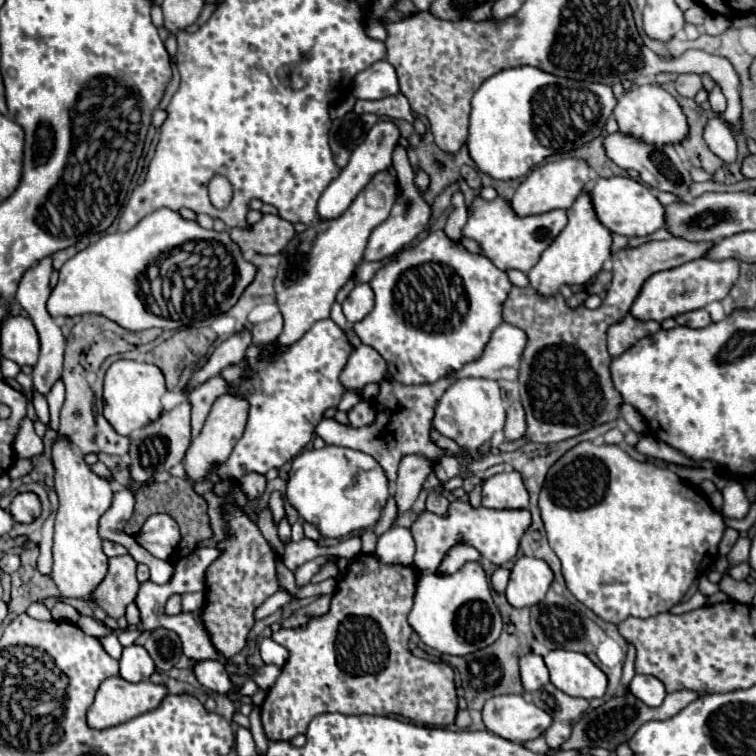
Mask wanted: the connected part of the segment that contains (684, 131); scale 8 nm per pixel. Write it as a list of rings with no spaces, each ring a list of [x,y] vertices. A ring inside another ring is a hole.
[[[640,85],[626,91],[614,107],[614,117],[620,131],[628,131],[646,143],[680,143],[688,135],[688,121],[676,99],[660,85]]]

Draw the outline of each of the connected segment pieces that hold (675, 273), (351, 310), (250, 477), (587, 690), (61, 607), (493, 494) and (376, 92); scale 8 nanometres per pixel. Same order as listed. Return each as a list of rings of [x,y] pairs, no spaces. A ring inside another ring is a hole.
[[[708,257],[688,261],[674,269],[658,271],[644,281],[638,297],[632,303],[630,313],[636,315],[636,319],[654,319],[662,323],[668,317],[676,317],[676,315],[682,315],[694,309],[702,309],[712,301],[722,301],[730,293],[730,287],[738,279],[738,271],[740,267],[736,259],[716,261]]]
[[[360,283],[356,285],[350,295],[346,297],[346,301],[342,303],[344,315],[350,323],[358,323],[362,321],[374,307],[374,293],[370,289],[368,283]]]
[[[248,473],[242,477],[242,491],[250,501],[258,499],[264,493],[264,489],[266,489],[266,477],[264,475]]]
[[[556,649],[544,657],[550,681],[564,693],[582,699],[602,697],[608,677],[584,653]]]
[[[56,603],[50,609],[50,615],[56,621],[68,621],[68,623],[78,623],[78,619],[80,619],[80,613],[72,605],[68,605],[68,603]]]
[[[500,473],[482,487],[482,505],[488,509],[528,509],[528,491],[520,473]]]
[[[376,61],[368,69],[360,71],[354,77],[354,89],[352,95],[356,99],[384,99],[390,95],[396,95],[400,91],[396,69],[388,61]]]

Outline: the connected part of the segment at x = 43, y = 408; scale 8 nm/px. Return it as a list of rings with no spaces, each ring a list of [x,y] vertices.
[[[34,391],[32,405],[34,405],[36,413],[38,413],[38,419],[40,419],[44,425],[48,425],[48,423],[50,423],[50,413],[48,413],[48,403],[46,403],[46,399],[44,399],[42,395],[36,395],[36,391]]]

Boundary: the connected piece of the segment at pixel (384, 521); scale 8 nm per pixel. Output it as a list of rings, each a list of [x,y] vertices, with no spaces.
[[[394,493],[390,495],[384,511],[382,511],[382,517],[378,521],[378,525],[374,525],[374,535],[380,537],[382,533],[386,533],[392,525],[394,525],[394,519],[396,519],[396,513],[398,513],[398,505],[396,505],[396,499],[394,499]]]

